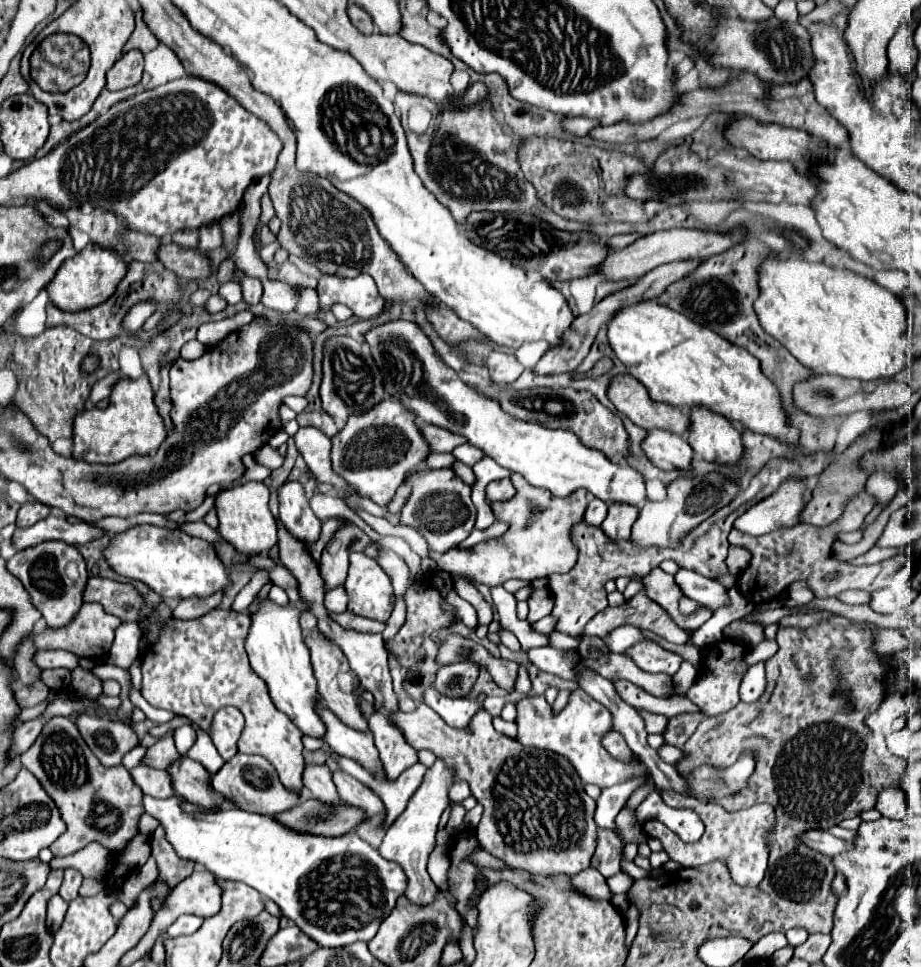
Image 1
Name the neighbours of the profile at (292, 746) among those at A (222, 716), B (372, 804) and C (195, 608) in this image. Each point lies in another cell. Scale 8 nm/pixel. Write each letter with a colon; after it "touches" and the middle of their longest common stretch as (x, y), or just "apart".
A: touches (241, 715)
B: apart
C: touches (190, 618)

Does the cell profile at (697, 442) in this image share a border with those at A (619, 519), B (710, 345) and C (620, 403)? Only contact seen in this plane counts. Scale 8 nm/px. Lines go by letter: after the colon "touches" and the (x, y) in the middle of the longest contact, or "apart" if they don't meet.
A: apart
B: touches (716, 412)
C: touches (689, 421)

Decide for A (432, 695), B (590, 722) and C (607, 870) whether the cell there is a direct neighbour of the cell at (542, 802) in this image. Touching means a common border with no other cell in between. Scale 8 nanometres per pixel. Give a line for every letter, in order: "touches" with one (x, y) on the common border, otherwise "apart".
A: touches (432, 708)
B: touches (554, 752)
C: touches (595, 848)

